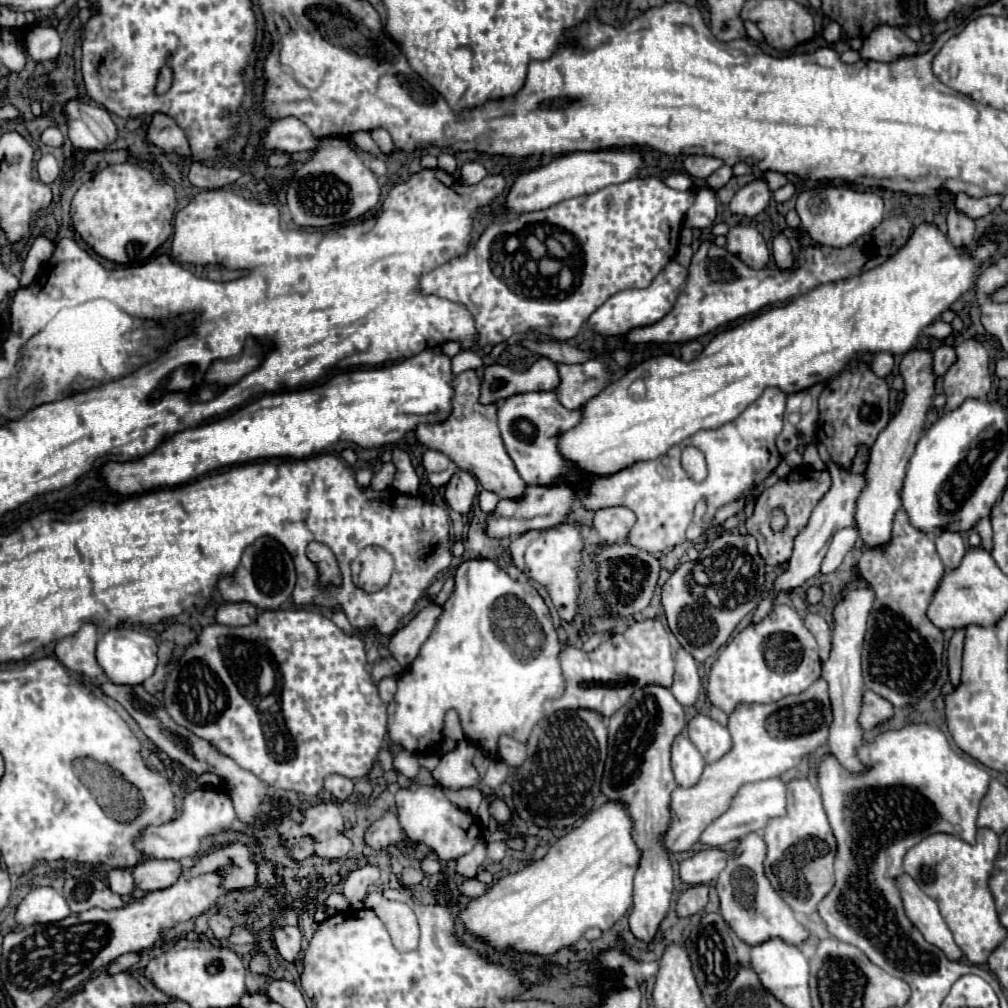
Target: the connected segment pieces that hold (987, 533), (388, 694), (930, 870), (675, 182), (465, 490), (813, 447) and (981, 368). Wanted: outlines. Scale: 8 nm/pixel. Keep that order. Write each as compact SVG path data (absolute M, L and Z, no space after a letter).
M981 518L979 524L975 526L975 530L977 530L979 538L981 538L981 548L991 550L991 546L993 546L991 536L993 536L993 534L991 534L991 522L989 522L989 518Z
M383 678L383 680L381 680L381 684L379 684L379 698L383 700L385 706L391 702L395 690L397 690L397 684L395 684L393 678Z
M979 828L975 844L967 844L957 836L937 832L915 844L903 860L905 874L909 874L917 886L937 902L953 940L973 964L987 964L991 950L1005 938L1005 928L997 920L993 896L987 886L997 854L997 834L989 828Z
M673 174L673 176L667 176L663 182L675 190L689 190L695 186L695 182L693 182L693 178L689 178L689 174Z
M457 470L445 486L447 504L461 514L467 514L477 496L477 480L469 472Z
M809 442L809 444L805 446L805 450L803 450L803 462L805 462L805 464L811 464L811 466L817 468L817 470L823 470L823 468L825 468L825 464L821 462L821 458L819 458L819 454L817 454L817 444L815 444L815 442Z
M965 340L957 346L957 362L943 376L947 396L945 412L955 410L967 398L987 398L991 390L989 354L977 340Z

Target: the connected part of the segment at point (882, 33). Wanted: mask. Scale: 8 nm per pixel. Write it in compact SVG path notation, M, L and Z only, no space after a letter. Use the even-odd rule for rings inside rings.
M881 24L863 40L861 58L877 62L893 62L899 56L911 56L915 52L917 44L909 40L901 28Z

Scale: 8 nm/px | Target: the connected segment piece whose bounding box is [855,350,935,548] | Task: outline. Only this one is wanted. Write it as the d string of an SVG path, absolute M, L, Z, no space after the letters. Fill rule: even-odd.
M909 350L901 360L899 370L905 380L905 400L903 400L899 412L895 414L895 418L879 434L877 442L871 448L871 462L865 472L867 488L863 490L861 498L857 500L855 522L857 522L861 538L871 548L885 544L891 538L893 514L901 508L901 490L903 490L905 468L907 468L911 454L915 452L915 444L923 430L923 422L925 422L933 392L935 392L935 378L931 372L931 356L927 350Z

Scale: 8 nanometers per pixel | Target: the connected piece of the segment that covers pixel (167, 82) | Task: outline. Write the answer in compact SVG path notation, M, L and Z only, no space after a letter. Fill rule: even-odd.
M163 66L163 68L161 68L161 78L159 78L159 82L157 82L157 94L167 92L169 86L171 86L171 82L173 82L173 70L171 70L169 66Z

